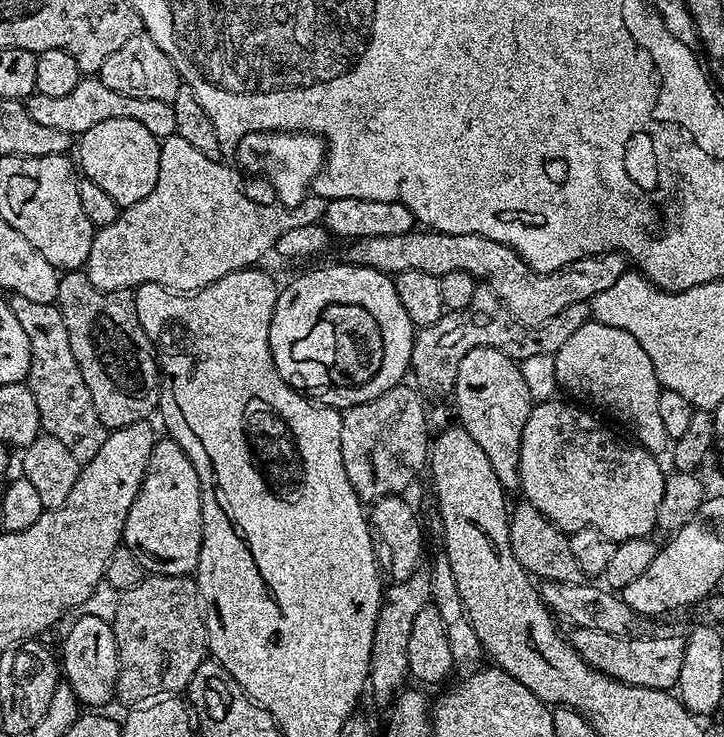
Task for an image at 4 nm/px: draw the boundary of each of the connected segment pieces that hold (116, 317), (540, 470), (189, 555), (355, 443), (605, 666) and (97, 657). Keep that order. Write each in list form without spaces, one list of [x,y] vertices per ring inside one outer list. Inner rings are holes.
[[[68,270],[60,277],[55,305],[62,314],[62,322],[66,322],[66,334],[70,334],[70,350],[74,350],[74,358],[78,358],[78,370],[82,370],[86,386],[90,386],[94,410],[98,410],[98,418],[105,429],[125,428],[147,421],[148,415],[157,411],[160,402],[161,375],[158,371],[158,357],[148,335],[142,330],[142,322],[138,322],[133,293],[128,290],[103,292],[88,281],[87,271]]]
[[[551,398],[544,403],[537,403],[532,409],[530,418],[526,422],[526,430],[522,430],[522,450],[520,451],[520,486],[519,491],[524,492],[523,499],[527,503],[533,504],[540,513],[552,524],[556,524],[566,534],[571,534],[582,530],[583,528],[596,528],[602,534],[609,536],[611,540],[617,542],[638,538],[639,536],[648,536],[651,529],[655,529],[656,519],[658,518],[658,506],[662,506],[662,494],[664,493],[665,469],[660,469],[660,464],[653,453],[647,452],[645,448],[640,447],[639,443],[631,442],[627,444],[624,440],[619,440],[608,428],[603,428],[594,417],[591,411],[577,406],[575,403],[563,404],[559,398]]]
[[[157,439],[138,494],[126,514],[122,544],[142,562],[145,573],[158,576],[195,573],[202,550],[200,483],[190,458],[178,442]]]
[[[395,384],[386,390],[386,394],[370,398],[370,402],[343,409],[342,462],[346,466],[346,478],[350,478],[350,486],[354,486],[362,502],[375,502],[383,496],[407,493],[416,475],[423,468],[425,471],[429,463],[430,435],[428,416],[424,413],[425,397],[409,384]]]
[[[572,628],[570,639],[572,645],[582,654],[582,658],[590,667],[605,672],[610,678],[621,680],[623,684],[646,686],[672,690],[680,683],[682,658],[686,640],[681,636],[644,636],[632,634],[615,636],[602,634],[602,630],[586,630]]]
[[[83,614],[77,615],[75,619],[76,621],[72,624],[72,629],[68,632],[68,637],[64,640],[64,660],[62,656],[62,672],[63,675],[66,677],[66,683],[68,683],[71,688],[74,690],[74,694],[76,695],[77,701],[81,705],[87,706],[89,704],[89,709],[92,710],[100,710],[103,704],[113,703],[114,700],[114,693],[116,690],[116,675],[118,674],[118,670],[120,667],[118,666],[118,654],[116,653],[116,643],[114,642],[114,634],[112,633],[112,625],[109,621],[103,620],[102,618],[90,618],[89,616],[85,616]]]

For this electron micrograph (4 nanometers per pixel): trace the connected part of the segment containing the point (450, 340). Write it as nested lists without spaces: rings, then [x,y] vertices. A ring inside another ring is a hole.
[[[480,286],[477,287],[470,306],[457,312],[445,311],[444,316],[438,318],[438,322],[415,333],[410,372],[413,377],[416,375],[415,383],[429,397],[444,396],[447,392],[449,395],[456,387],[458,365],[462,363],[462,358],[466,358],[466,354],[470,354],[470,350],[499,348],[502,354],[512,357],[517,362],[536,354],[555,357],[557,350],[565,344],[566,338],[570,338],[570,334],[574,334],[578,326],[588,323],[589,319],[589,305],[581,302],[574,306],[566,306],[566,310],[550,318],[548,324],[542,324],[539,328],[527,328],[509,314],[508,307],[496,299],[491,288]]]

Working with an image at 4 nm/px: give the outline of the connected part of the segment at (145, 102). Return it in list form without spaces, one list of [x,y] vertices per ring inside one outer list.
[[[81,78],[78,86],[70,90],[70,94],[61,94],[59,98],[54,98],[41,92],[33,92],[26,101],[26,107],[30,118],[34,118],[39,125],[50,126],[51,129],[62,130],[71,134],[79,134],[90,130],[90,126],[98,126],[98,122],[106,122],[106,118],[134,118],[134,122],[142,122],[150,134],[154,134],[156,139],[163,142],[168,136],[176,135],[176,123],[174,122],[174,110],[171,103],[158,98],[130,98],[118,94],[118,90],[110,90],[99,78]]]

